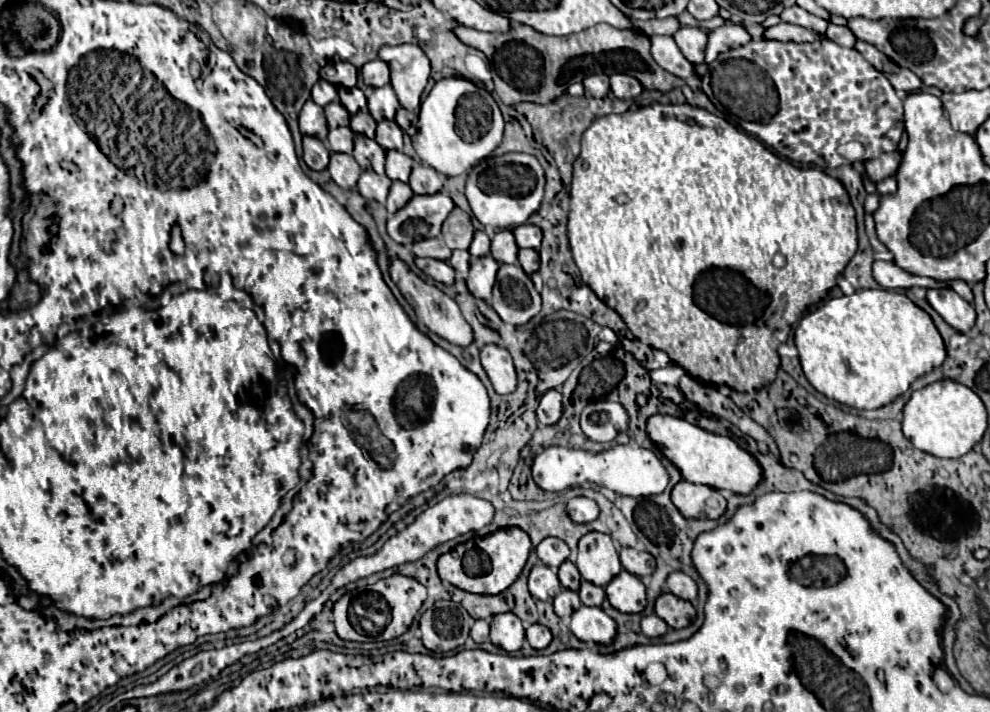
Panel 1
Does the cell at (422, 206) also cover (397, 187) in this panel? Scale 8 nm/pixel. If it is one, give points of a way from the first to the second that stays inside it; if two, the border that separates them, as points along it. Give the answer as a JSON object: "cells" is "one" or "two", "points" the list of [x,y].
{"cells":"two","points":[[388,216],[393,215],[393,213],[399,211],[401,207],[404,207],[411,200],[411,197],[413,197],[414,194]]}

